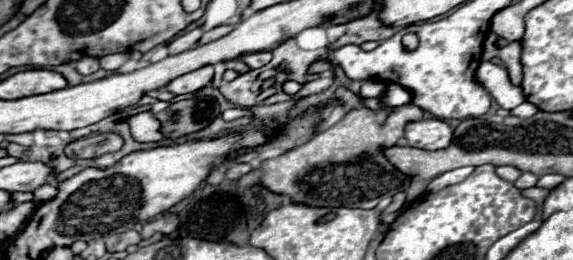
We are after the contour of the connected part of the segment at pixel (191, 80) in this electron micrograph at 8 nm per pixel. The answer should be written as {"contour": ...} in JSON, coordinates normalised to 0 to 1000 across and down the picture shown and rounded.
{"contour":[[[361,246],[361,254],[351,254],[337,277],[326,277],[326,285],[302,300],[288,331],[288,346],[298,346],[305,369],[316,369],[316,362],[330,362],[330,354],[340,354],[340,346],[368,323],[368,308],[372,308],[372,254]]]}

